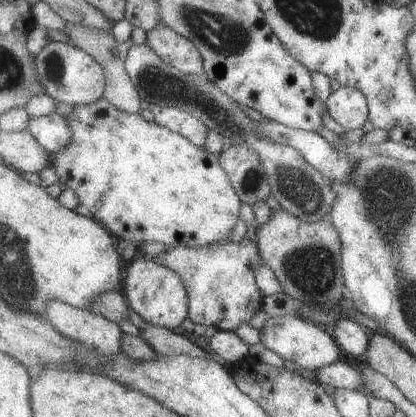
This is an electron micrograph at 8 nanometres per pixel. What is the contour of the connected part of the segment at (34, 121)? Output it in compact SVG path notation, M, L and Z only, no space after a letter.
M56 113L30 118L28 130L52 156L64 150L64 146L72 140L72 132L66 117Z

